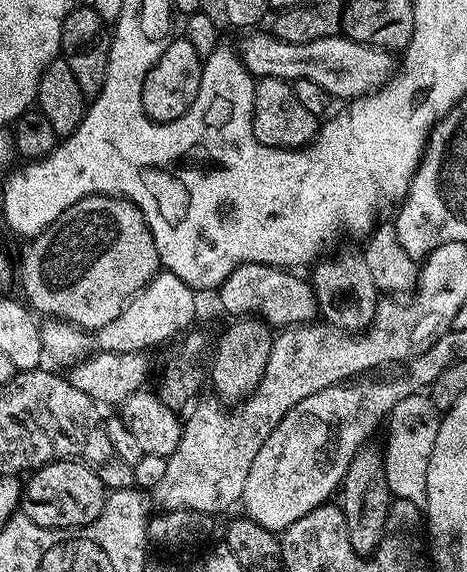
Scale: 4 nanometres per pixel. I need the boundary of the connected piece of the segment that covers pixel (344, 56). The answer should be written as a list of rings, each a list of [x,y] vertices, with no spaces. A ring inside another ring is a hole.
[[[249,32],[245,36],[248,38],[238,50],[245,70],[256,79],[277,77],[289,83],[298,79],[310,79],[310,83],[318,83],[318,87],[322,87],[329,98],[355,99],[364,97],[367,93],[375,93],[383,85],[387,85],[394,72],[393,54],[389,50],[354,43],[343,35],[314,39],[314,43],[286,43],[279,41],[271,32],[260,32]]]

